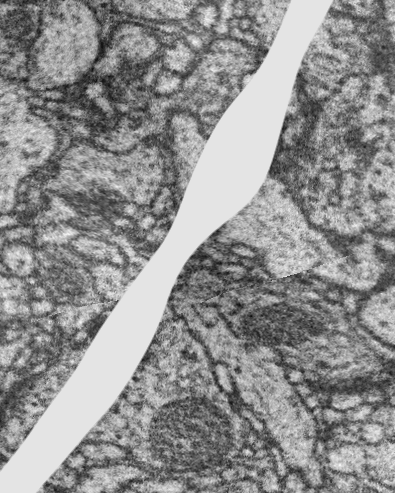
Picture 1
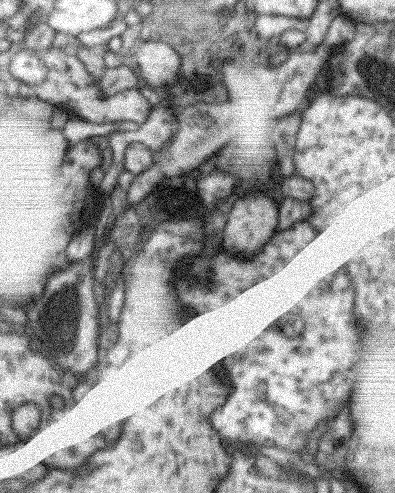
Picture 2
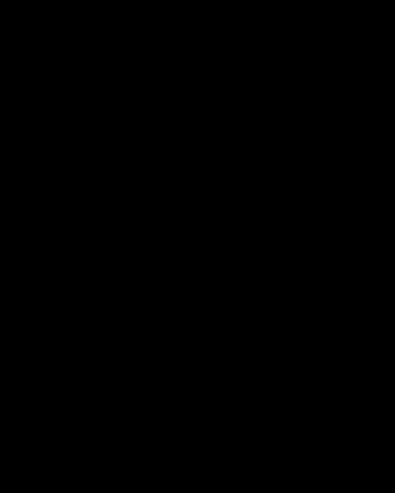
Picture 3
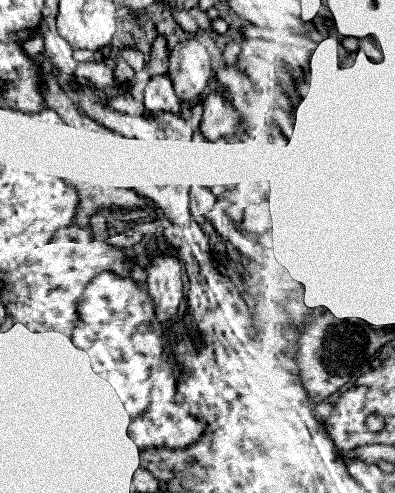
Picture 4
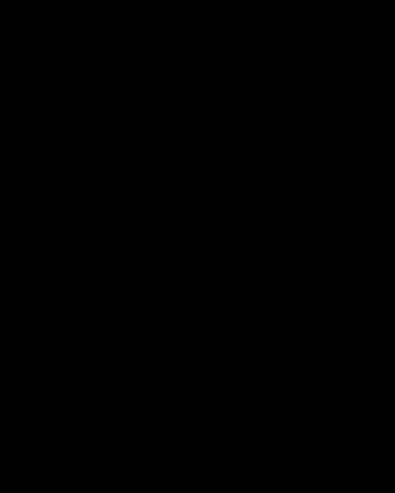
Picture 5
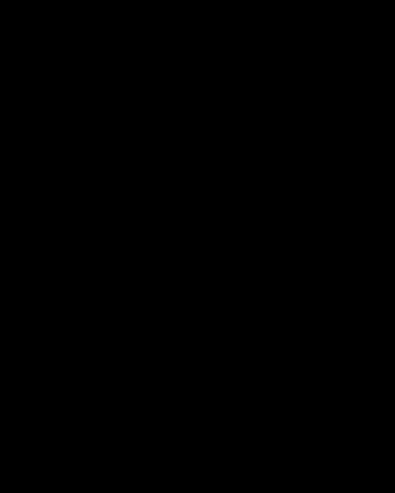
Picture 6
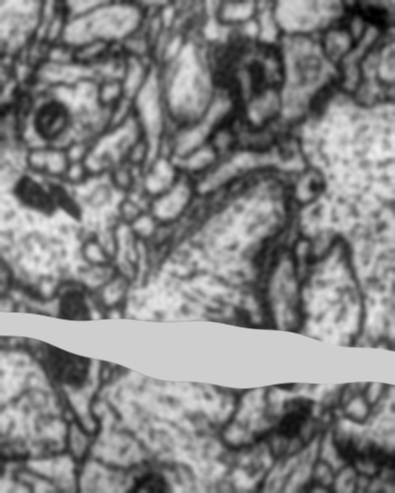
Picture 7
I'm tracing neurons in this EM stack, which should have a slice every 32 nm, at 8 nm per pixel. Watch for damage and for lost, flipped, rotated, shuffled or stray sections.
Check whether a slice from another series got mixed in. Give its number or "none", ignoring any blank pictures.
1

